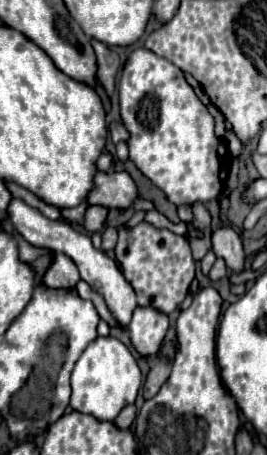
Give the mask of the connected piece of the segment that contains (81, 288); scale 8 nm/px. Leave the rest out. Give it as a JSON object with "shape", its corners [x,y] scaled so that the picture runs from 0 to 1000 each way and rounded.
{"shape":[[[292,618],[292,622],[285,622],[285,644],[292,644],[307,657],[337,657],[337,662],[360,670],[360,679],[367,679],[375,697],[382,697],[412,719],[442,714],[442,710],[419,701],[419,692],[412,692],[404,675],[397,675],[397,666],[390,666],[390,657],[382,657],[360,640],[345,640],[345,635],[337,635],[337,626],[330,626],[322,618]]]}

